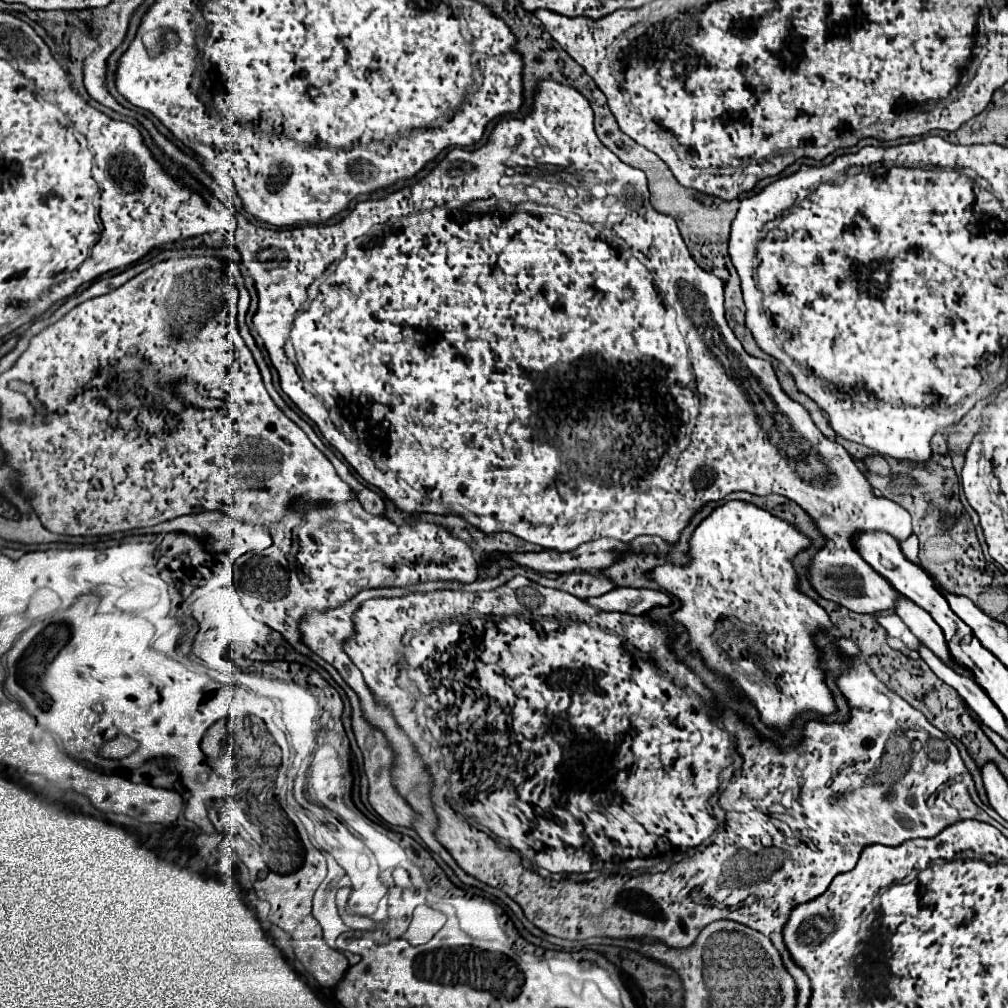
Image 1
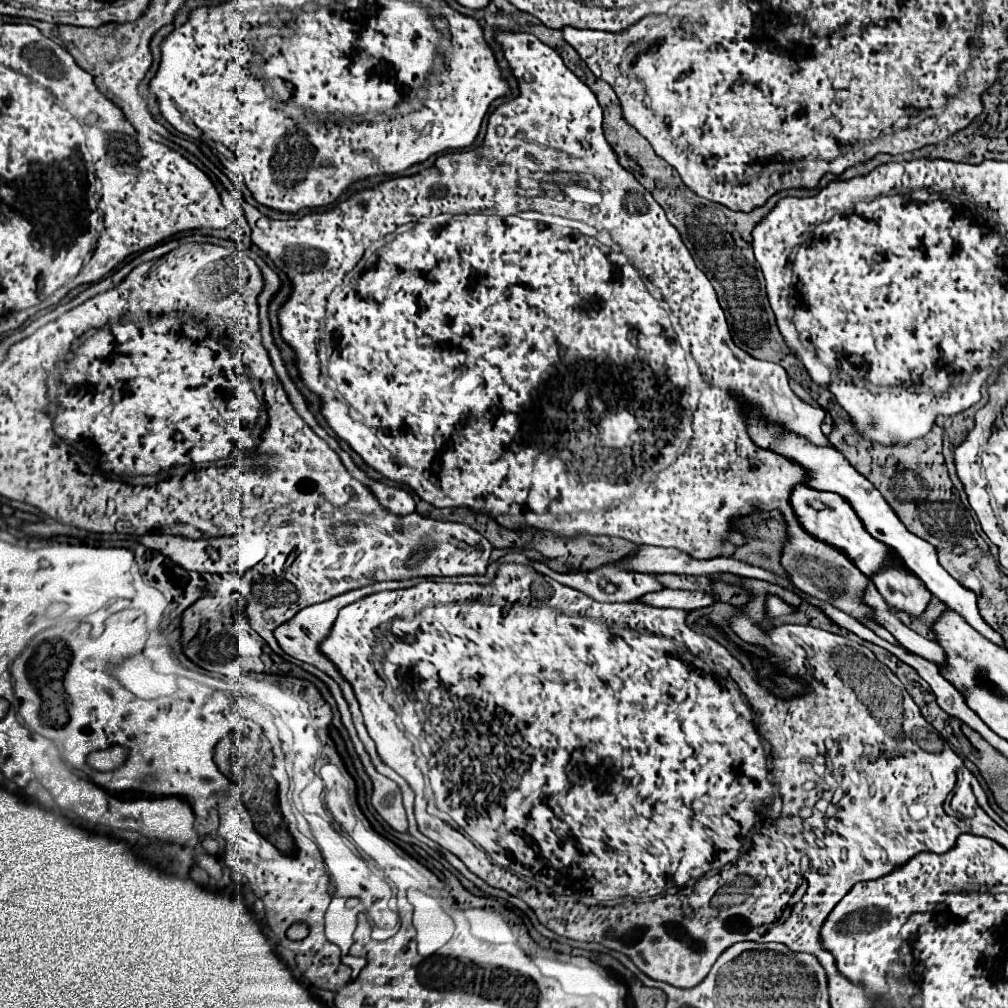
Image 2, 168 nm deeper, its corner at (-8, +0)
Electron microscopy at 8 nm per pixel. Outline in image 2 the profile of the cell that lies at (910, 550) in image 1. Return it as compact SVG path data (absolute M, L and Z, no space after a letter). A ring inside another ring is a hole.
M757 417L749 419L749 433L751 439L759 445L759 447L767 447L773 449L781 455L787 455L791 461L797 461L799 465L803 465L807 469L809 481L807 485L817 489L817 491L831 491L841 495L843 499L847 499L853 509L857 511L859 519L863 519L863 525L867 527L867 531L871 535L875 535L875 539L887 543L901 559L903 563L915 571L915 575L919 575L919 579L923 579L923 583L927 585L927 589L941 599L947 607L951 607L951 611L963 615L963 619L967 619L967 623L971 623L971 627L975 627L975 631L979 631L983 637L991 639L991 643L1005 647L1005 639L999 635L999 631L995 631L991 625L987 625L987 621L979 615L979 607L977 607L977 597L971 589L959 585L937 561L937 551L935 547L931 547L931 543L911 535L911 531L907 531L907 527L903 527L901 519L895 515L895 511L891 509L891 505L883 499L883 495L879 495L879 491L861 475L857 473L851 463L833 447L815 447L811 443L807 443L805 439L799 439L799 435L789 435L785 429L781 429L779 425L773 423L765 423Z

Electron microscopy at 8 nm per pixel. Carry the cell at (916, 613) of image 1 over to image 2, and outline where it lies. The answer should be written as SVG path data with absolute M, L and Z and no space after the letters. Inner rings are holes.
M885 569L873 575L873 583L889 607L905 611L917 619L925 613L925 607L931 601L931 593L923 581L907 571Z

